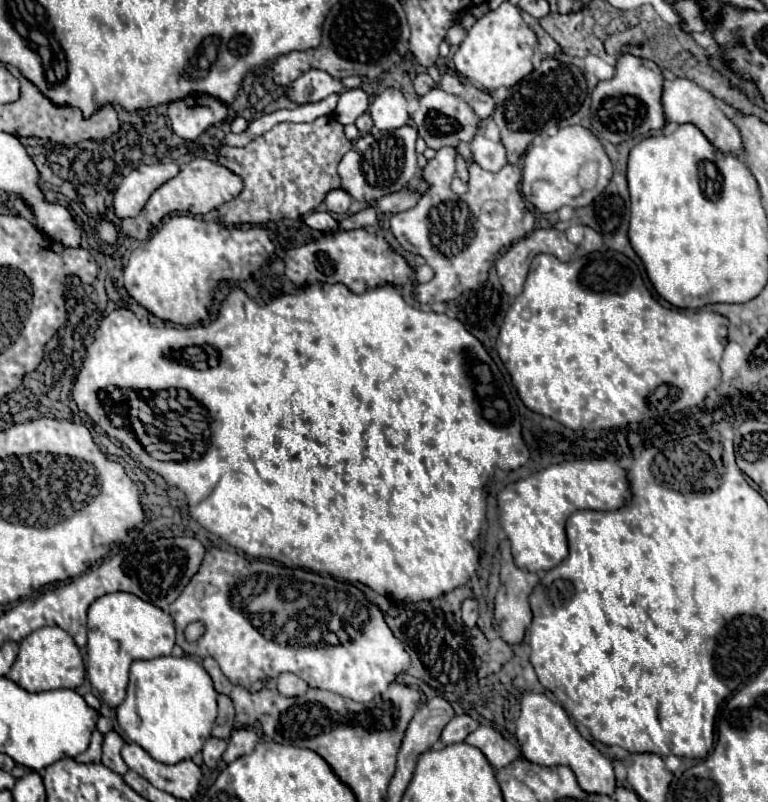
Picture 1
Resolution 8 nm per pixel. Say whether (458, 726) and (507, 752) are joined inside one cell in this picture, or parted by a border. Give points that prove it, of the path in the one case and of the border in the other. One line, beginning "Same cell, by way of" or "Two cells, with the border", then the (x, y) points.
Two cells, with the border (465, 742), (465, 739), (467, 739), (467, 737), (471, 733), (473, 733), (473, 731), (476, 731), (480, 727), (480, 724)

